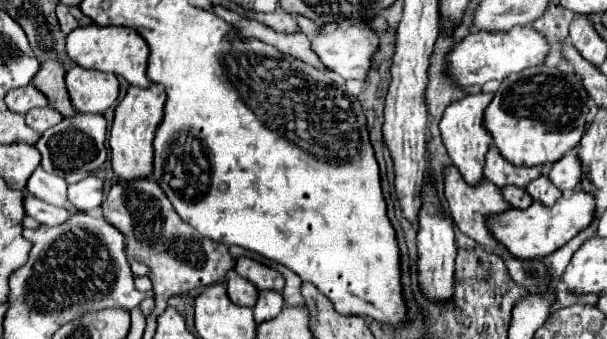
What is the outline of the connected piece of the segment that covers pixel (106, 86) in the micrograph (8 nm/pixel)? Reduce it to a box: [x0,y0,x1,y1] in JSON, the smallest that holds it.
[66,65,118,113]

